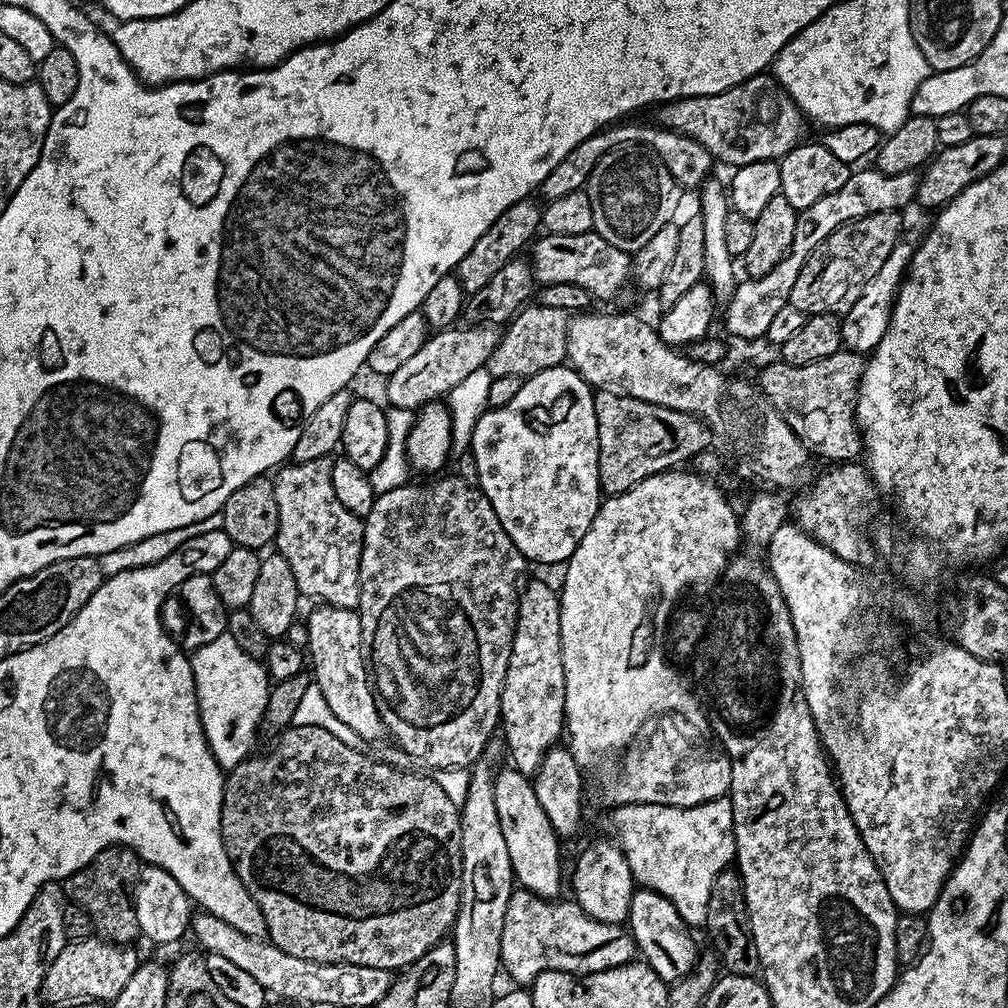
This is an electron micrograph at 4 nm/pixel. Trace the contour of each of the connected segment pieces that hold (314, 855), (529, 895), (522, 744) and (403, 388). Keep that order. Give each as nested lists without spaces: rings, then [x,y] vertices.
[[[292,724],[283,729],[279,736],[280,741],[265,756],[253,754],[225,775],[220,811],[224,849],[242,886],[250,890],[250,898],[258,902],[258,910],[262,910],[262,918],[266,918],[267,939],[278,950],[310,962],[407,969],[445,939],[456,922],[462,894],[461,809],[450,802],[450,798],[446,798],[446,790],[442,790],[442,786],[438,786],[431,775],[419,776],[416,770],[404,771],[381,763],[379,759],[371,760],[363,751],[351,749],[320,726]]]
[[[527,890],[513,891],[506,910],[500,943],[500,963],[506,976],[508,972],[509,978],[513,980],[513,985],[530,986],[535,982],[536,976],[543,972],[571,972],[581,977],[587,976],[589,972],[601,972],[614,966],[631,964],[637,959],[636,941],[627,927],[598,922],[587,916],[577,906],[575,899],[564,899],[545,898]]]
[[[532,580],[523,585],[520,594],[520,611],[516,617],[516,629],[512,635],[512,653],[510,654],[510,662],[508,663],[508,669],[506,670],[506,678],[504,679],[504,685],[502,686],[502,694],[500,695],[500,723],[499,727],[504,728],[504,736],[502,735],[502,744],[508,752],[512,755],[510,760],[511,767],[520,771],[523,776],[532,778],[535,777],[538,766],[542,762],[542,758],[551,748],[557,747],[559,738],[561,739],[562,733],[566,728],[566,721],[564,719],[564,707],[566,706],[566,674],[564,673],[564,667],[562,666],[562,622],[560,621],[560,598],[557,589],[551,588],[548,584],[543,584],[540,580]]]
[[[496,326],[460,327],[445,328],[431,335],[418,354],[412,355],[399,370],[394,370],[394,374],[387,377],[387,403],[391,407],[420,410],[426,404],[447,397],[464,378],[487,365],[490,354],[494,354],[500,342],[501,329]]]

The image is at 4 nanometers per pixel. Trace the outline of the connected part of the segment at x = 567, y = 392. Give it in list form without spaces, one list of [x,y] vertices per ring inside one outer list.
[[[561,366],[559,368],[547,368],[538,374],[525,379],[522,390],[514,394],[511,402],[506,402],[506,406],[501,408],[488,408],[478,418],[477,424],[473,428],[470,453],[478,464],[478,475],[480,477],[480,491],[486,494],[490,506],[494,506],[494,514],[498,514],[498,522],[502,522],[502,530],[510,534],[510,542],[518,546],[518,550],[524,556],[525,561],[537,560],[540,564],[560,564],[563,565],[574,554],[578,542],[590,530],[590,522],[594,522],[596,511],[600,509],[602,503],[602,489],[598,478],[598,418],[596,417],[596,401],[592,385],[582,379],[571,366]]]

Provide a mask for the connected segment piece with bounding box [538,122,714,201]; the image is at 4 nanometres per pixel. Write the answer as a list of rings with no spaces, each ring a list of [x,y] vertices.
[[[628,122],[609,126],[595,132],[590,138],[586,138],[586,142],[578,142],[578,146],[574,146],[574,150],[570,150],[568,157],[558,166],[554,166],[554,170],[550,170],[550,174],[546,174],[546,178],[540,183],[538,189],[539,195],[544,195],[543,199],[550,201],[562,194],[581,191],[587,185],[590,174],[594,170],[594,166],[598,166],[600,159],[610,150],[625,146],[643,146],[650,150],[653,156],[657,156],[668,167],[670,174],[676,179],[681,189],[699,189],[704,181],[709,179],[711,172],[708,171],[711,170],[712,164],[714,165],[714,157],[702,145],[694,142],[694,138],[683,136],[680,132],[672,132],[669,128],[659,126],[647,128],[644,124],[624,123]]]

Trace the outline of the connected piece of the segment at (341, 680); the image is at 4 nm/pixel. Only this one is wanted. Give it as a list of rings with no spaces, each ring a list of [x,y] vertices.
[[[331,606],[313,608],[316,609],[306,616],[308,625],[306,652],[310,657],[310,668],[314,673],[315,684],[321,688],[322,695],[334,715],[350,726],[350,729],[360,735],[365,742],[372,742],[380,735],[383,737],[386,729],[376,705],[378,697],[370,679],[369,665],[366,663],[359,611]]]

